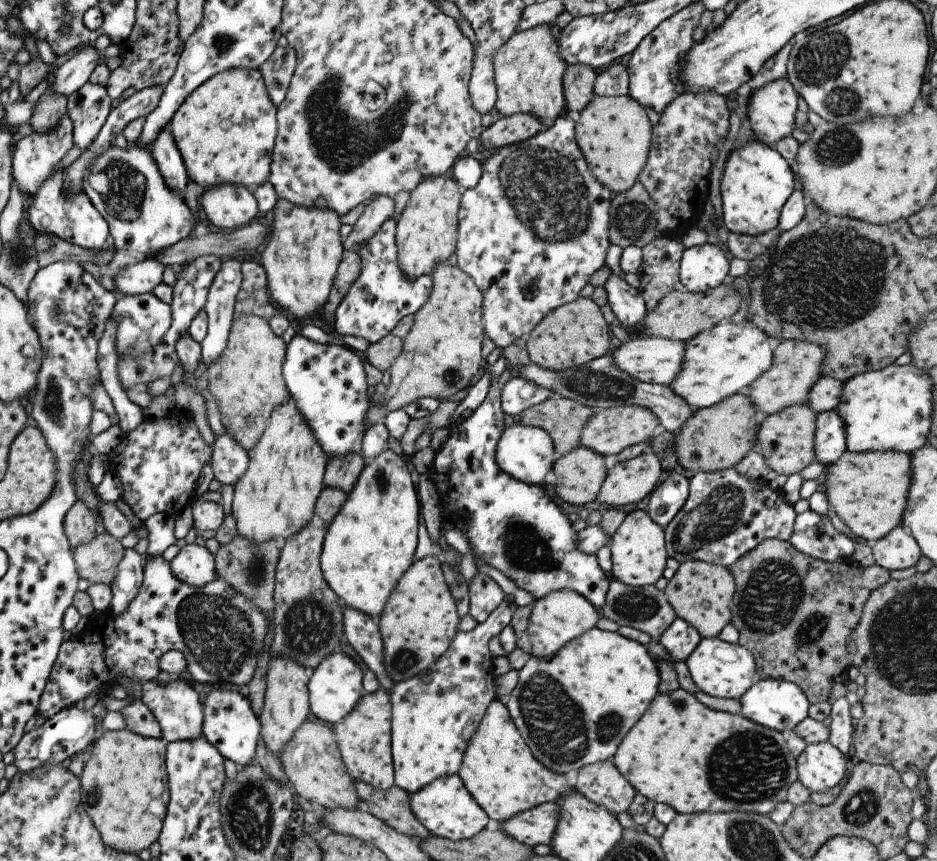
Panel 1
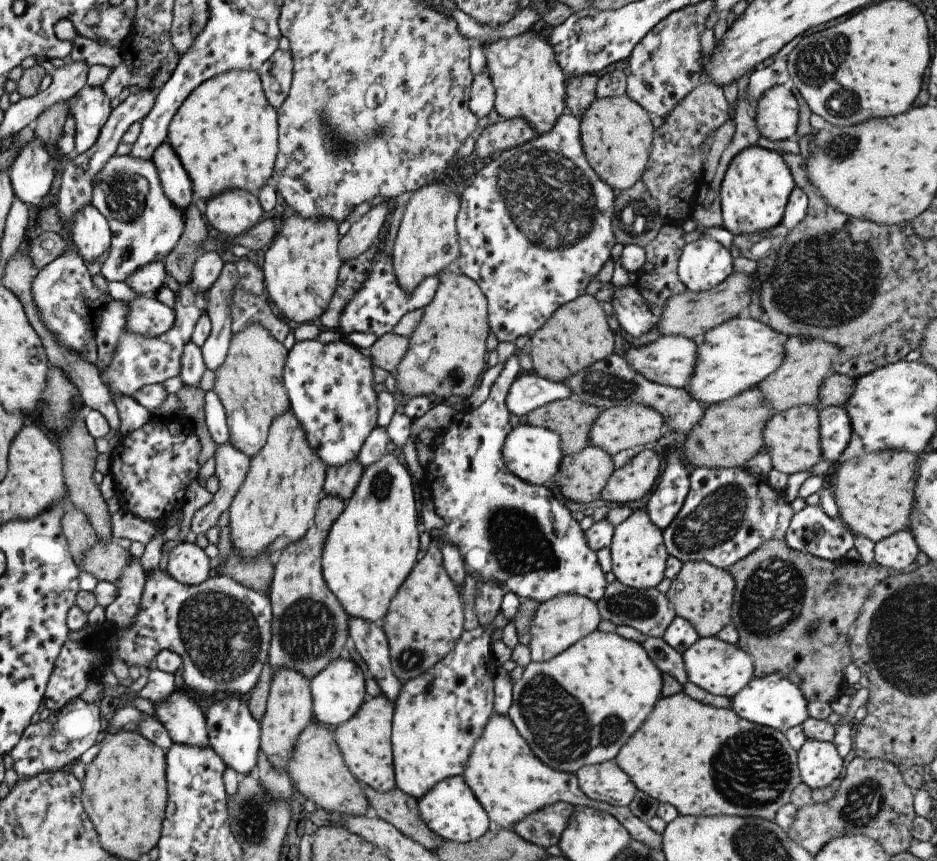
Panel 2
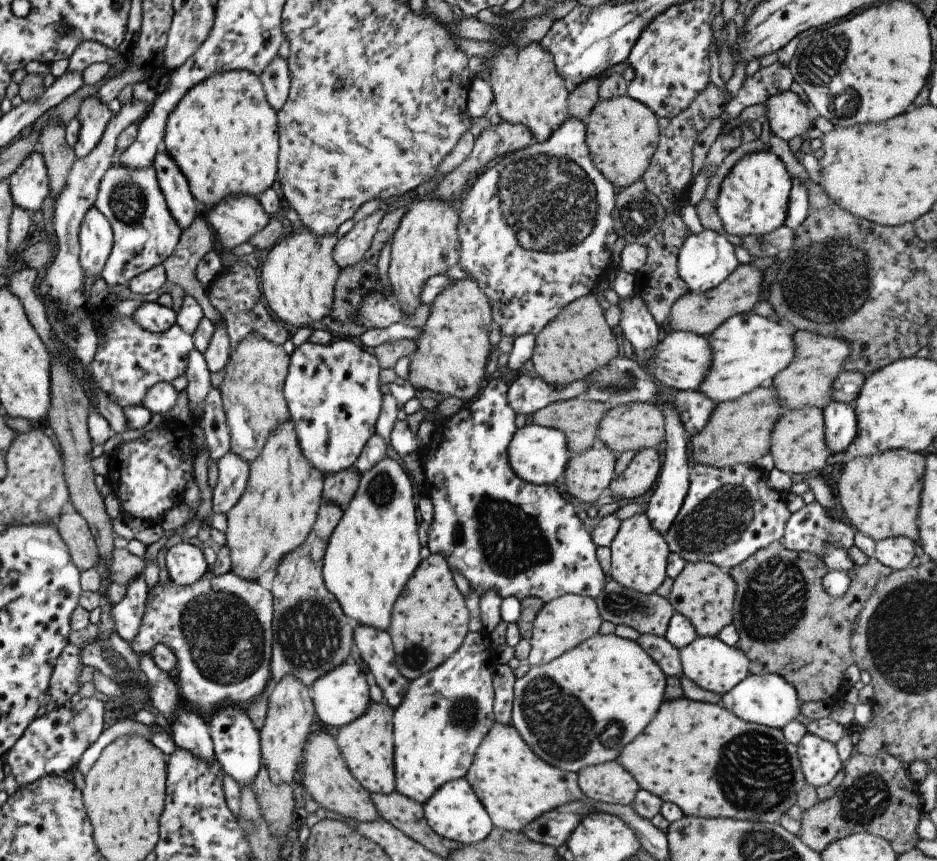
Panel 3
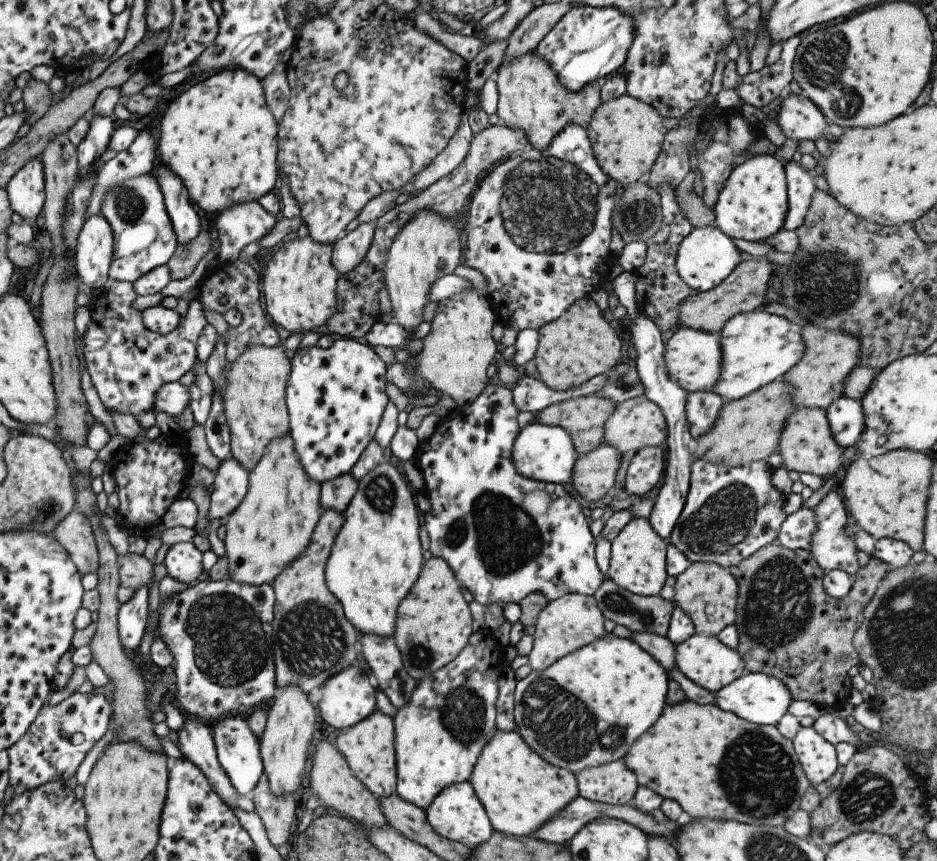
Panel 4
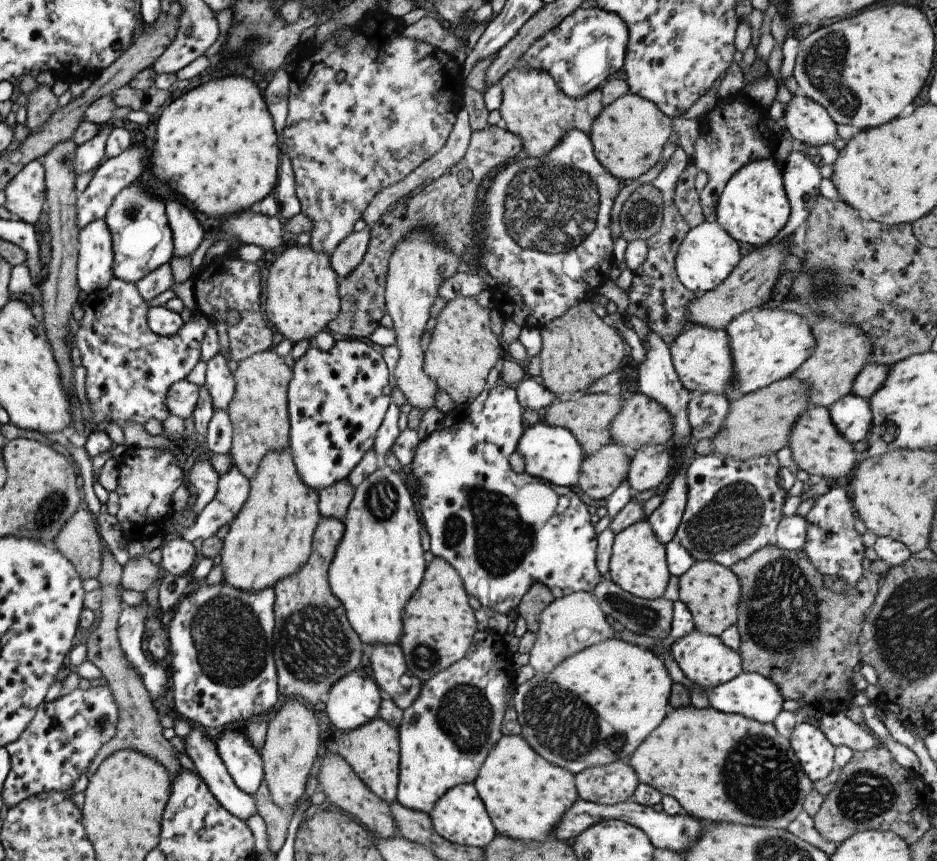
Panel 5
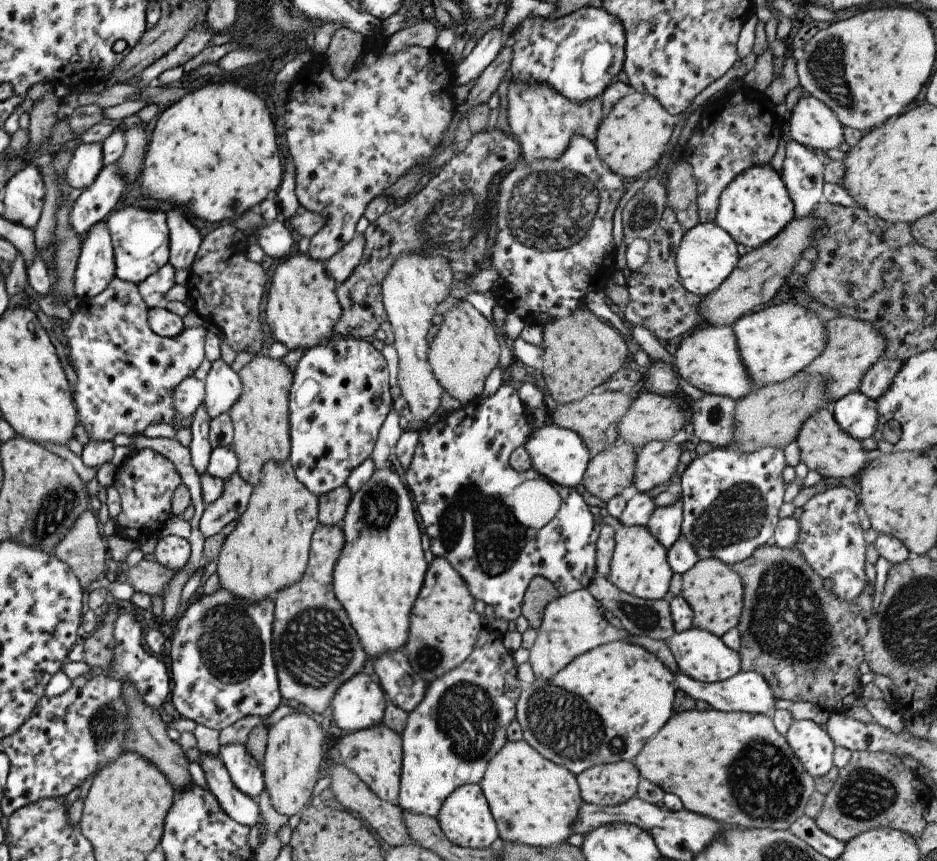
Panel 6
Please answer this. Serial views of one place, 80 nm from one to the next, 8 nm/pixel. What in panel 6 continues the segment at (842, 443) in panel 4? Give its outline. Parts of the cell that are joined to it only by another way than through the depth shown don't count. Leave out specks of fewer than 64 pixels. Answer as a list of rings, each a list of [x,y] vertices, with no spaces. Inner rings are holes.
[[[855,390],[831,402],[831,411],[839,428],[852,439],[862,441],[872,436],[877,424],[875,401]]]

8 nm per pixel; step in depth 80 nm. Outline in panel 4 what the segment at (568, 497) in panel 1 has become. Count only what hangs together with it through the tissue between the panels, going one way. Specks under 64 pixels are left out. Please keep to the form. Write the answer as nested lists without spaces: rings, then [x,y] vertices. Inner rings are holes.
[[[602,442],[591,452],[576,457],[571,469],[570,486],[587,502],[599,500],[614,486],[620,458],[621,454],[615,448]]]

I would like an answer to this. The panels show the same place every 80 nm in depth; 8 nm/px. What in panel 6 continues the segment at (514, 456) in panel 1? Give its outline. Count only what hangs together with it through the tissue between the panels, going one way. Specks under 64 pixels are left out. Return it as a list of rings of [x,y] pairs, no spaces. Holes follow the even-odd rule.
[[[546,421],[543,426],[533,429],[524,440],[523,446],[530,458],[530,467],[554,485],[577,488],[582,481],[587,461],[591,457],[576,432],[558,427]]]

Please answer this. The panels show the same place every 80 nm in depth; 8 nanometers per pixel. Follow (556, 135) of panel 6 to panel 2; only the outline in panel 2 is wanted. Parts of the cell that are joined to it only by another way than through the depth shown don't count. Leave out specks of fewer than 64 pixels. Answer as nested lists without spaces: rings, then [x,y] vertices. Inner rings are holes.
[[[538,29],[481,44],[481,48],[494,88],[494,109],[497,114],[505,119],[523,117],[537,135],[547,132],[563,112],[580,115],[597,97],[598,78],[594,74],[567,78],[555,62],[551,45],[539,35]]]

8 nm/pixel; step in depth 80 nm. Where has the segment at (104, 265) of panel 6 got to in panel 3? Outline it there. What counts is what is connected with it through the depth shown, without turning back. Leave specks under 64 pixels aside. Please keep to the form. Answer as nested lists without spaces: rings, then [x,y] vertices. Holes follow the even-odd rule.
[[[93,206],[89,207],[78,228],[78,261],[86,276],[92,275],[94,280],[100,276],[101,267],[105,264],[112,247],[112,228],[107,219]]]

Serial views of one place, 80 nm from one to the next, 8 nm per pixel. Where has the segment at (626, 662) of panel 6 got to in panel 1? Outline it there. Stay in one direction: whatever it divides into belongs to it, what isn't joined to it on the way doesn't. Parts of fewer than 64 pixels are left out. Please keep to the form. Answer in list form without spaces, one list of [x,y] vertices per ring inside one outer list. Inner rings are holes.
[[[593,626],[563,644],[547,659],[530,659],[518,670],[518,679],[504,699],[504,705],[529,752],[549,772],[563,774],[582,766],[607,761],[621,739],[640,719],[651,699],[659,692],[660,678],[655,660],[642,644]]]

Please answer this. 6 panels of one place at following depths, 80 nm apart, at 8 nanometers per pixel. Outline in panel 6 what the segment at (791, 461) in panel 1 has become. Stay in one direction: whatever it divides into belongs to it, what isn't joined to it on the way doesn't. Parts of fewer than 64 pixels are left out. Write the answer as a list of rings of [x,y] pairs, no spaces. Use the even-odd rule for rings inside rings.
[[[823,408],[812,412],[798,428],[794,438],[798,448],[799,460],[807,470],[813,470],[825,478],[856,478],[858,472],[867,464],[861,442],[852,439],[835,422],[831,411]]]

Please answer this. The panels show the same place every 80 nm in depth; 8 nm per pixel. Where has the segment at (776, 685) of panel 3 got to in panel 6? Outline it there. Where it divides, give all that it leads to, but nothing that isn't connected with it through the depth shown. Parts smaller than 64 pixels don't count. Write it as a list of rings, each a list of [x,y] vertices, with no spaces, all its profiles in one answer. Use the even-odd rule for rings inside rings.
[[[737,671],[731,678],[716,683],[700,683],[683,673],[678,672],[673,675],[676,688],[687,693],[693,700],[705,701],[711,709],[716,711],[739,711],[752,715],[771,716],[774,712],[774,704],[777,700],[774,692],[771,692],[766,680],[760,674],[753,671]]]

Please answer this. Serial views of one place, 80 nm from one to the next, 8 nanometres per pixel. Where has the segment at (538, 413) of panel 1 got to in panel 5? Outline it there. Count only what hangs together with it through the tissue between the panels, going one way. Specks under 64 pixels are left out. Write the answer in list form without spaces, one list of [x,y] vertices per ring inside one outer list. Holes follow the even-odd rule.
[[[585,393],[575,397],[566,397],[555,404],[550,404],[541,413],[542,422],[552,427],[566,428],[575,437],[582,448],[583,456],[589,456],[597,452],[599,448],[611,442],[608,433],[610,420],[621,410],[623,398],[618,394]]]

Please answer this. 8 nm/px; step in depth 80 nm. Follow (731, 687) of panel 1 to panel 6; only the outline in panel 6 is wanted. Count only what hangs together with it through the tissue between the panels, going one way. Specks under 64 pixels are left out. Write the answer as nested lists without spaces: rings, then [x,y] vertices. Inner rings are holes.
[[[691,627],[680,633],[673,633],[666,642],[679,672],[700,683],[716,683],[731,678],[740,670],[738,652],[727,648],[720,637],[710,632]]]

